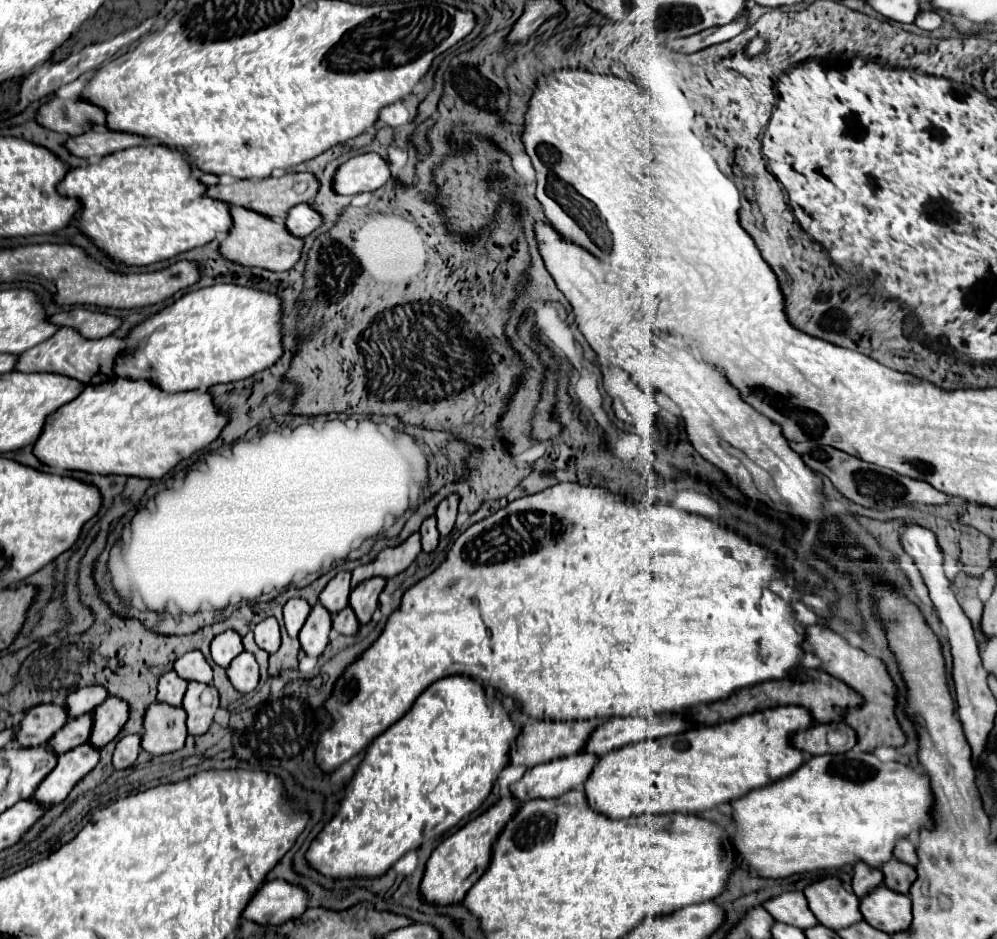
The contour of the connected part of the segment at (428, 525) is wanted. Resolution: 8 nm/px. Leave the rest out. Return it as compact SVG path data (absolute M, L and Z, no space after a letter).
M428 517L424 523L422 523L422 529L420 529L420 535L422 535L422 551L426 553L432 553L436 547L438 547L438 529L436 529L436 519L434 517Z

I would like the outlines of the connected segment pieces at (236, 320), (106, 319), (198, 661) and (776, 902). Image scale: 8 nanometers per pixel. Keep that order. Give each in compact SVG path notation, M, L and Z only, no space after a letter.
M212 285L186 293L174 305L146 319L128 335L128 351L116 359L116 375L130 379L148 379L168 393L188 389L208 389L216 383L248 379L280 361L284 355L282 343L282 297L278 293L242 287L242 285Z
M72 307L70 311L62 311L54 315L56 323L64 323L68 327L76 327L88 339L102 339L120 329L122 319L116 315L108 315L102 311L92 311L86 307Z
M190 651L188 655L180 657L174 663L174 671L186 681L200 681L206 685L212 683L212 669L200 651Z
M786 891L768 903L764 903L764 909L780 923L784 921L816 921L812 915L806 897L800 891Z

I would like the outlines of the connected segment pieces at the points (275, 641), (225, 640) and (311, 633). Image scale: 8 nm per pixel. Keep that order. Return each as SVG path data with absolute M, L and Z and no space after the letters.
M268 617L264 621L260 621L254 627L254 637L256 637L256 645L264 651L268 651L270 655L278 651L280 647L280 625L274 617Z
M224 631L220 635L216 635L212 639L212 645L210 645L210 653L212 653L212 659L216 665L220 667L228 667L232 663L234 657L238 657L242 653L242 637L236 633L236 631Z
M318 603L312 607L310 617L306 619L300 631L300 645L308 657L320 657L330 643L332 615Z

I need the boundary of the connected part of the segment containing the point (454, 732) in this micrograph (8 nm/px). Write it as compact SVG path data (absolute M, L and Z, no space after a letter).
M452 675L432 683L400 721L378 735L372 747L368 745L354 781L346 787L338 813L312 841L306 859L320 873L334 879L382 875L406 851L418 849L422 843L448 831L484 803L502 769L510 765L510 753L518 735L520 727L506 711L502 699L488 695L480 681L468 675Z

